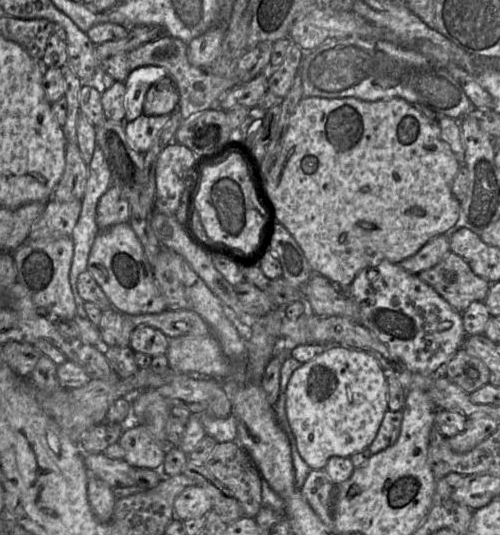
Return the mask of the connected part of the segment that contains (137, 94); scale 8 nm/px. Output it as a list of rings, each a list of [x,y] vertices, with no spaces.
[[[141,66],[133,69],[125,80],[125,122],[130,122],[143,114],[145,95],[150,86],[169,76],[165,68],[159,66]]]

